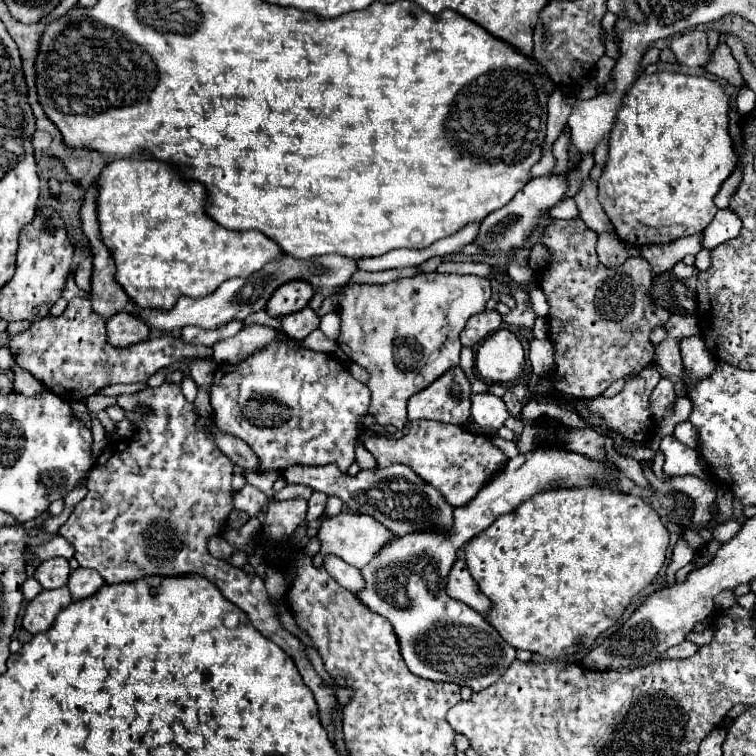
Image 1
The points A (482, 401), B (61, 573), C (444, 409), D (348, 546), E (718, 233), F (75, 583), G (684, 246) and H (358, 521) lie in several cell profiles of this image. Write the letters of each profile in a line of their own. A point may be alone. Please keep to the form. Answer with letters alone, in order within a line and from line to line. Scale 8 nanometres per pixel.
A
B
C
D H
E
F
G

